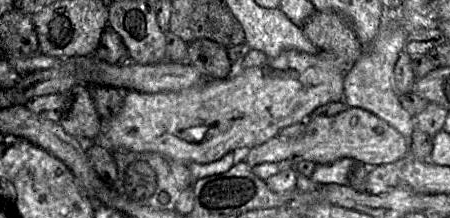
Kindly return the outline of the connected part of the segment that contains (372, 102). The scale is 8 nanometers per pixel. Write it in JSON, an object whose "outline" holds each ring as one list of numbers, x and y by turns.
{"outline":[[404,27,379,33,371,47,347,72,344,80,344,102,349,107,363,108,385,120,400,132,410,145,416,127,416,116,411,115,401,106,394,87,394,68,404,51,408,36,409,31]]}

